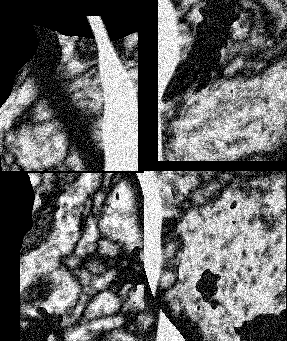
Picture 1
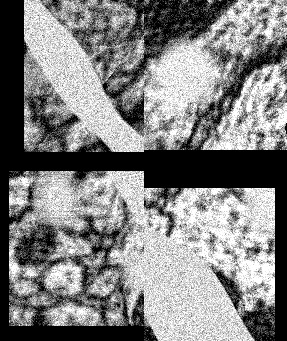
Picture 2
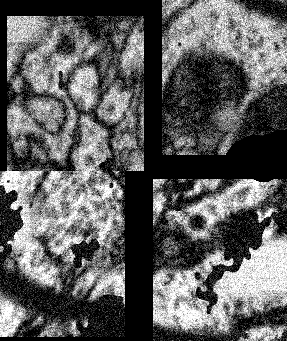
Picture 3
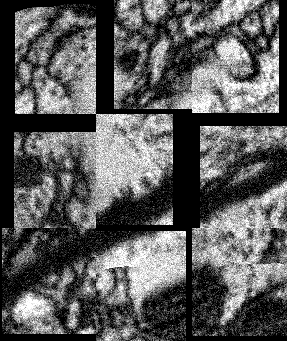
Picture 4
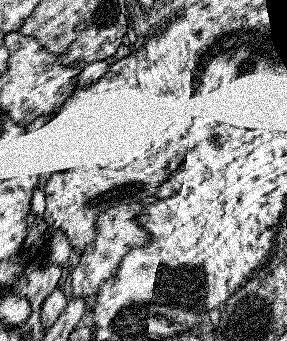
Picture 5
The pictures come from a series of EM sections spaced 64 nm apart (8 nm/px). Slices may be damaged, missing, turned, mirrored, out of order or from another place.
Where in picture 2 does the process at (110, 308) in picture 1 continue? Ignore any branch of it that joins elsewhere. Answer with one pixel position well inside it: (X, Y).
(64, 282)

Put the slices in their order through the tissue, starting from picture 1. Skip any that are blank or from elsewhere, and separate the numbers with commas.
1, 5, 4, 3, 2

